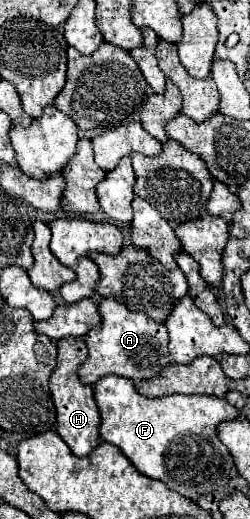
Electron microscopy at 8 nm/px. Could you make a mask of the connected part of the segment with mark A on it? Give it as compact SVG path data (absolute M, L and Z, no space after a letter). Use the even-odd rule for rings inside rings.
M103 298L99 302L99 316L101 326L95 326L85 336L89 354L77 372L83 384L91 386L105 374L117 374L129 380L153 378L155 374L159 374L159 370L171 364L171 356L167 350L169 334L165 330L165 324L147 318L147 314L143 312L127 310L127 306L119 304L115 298Z

